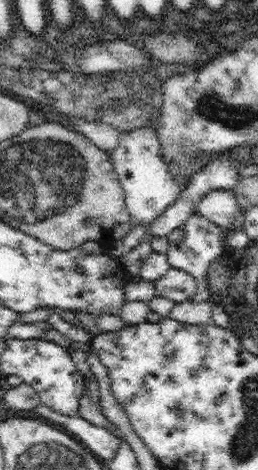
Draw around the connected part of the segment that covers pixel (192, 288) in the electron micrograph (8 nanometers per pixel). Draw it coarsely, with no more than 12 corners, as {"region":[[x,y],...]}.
{"region":[[170,268],[155,284],[158,296],[176,303],[198,288],[188,272]]}

